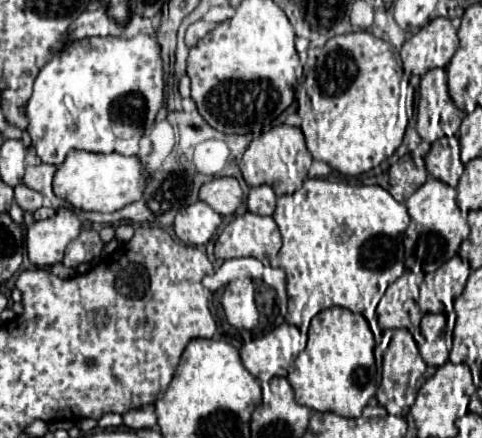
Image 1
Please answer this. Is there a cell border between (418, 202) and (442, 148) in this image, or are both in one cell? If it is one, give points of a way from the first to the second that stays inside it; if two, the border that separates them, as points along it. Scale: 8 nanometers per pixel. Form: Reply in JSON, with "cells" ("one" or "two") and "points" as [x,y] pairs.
{"cells":"two","points":[[429,177],[434,177],[435,179],[443,181],[443,183],[447,183],[448,185],[451,185],[452,187],[456,188]]}

